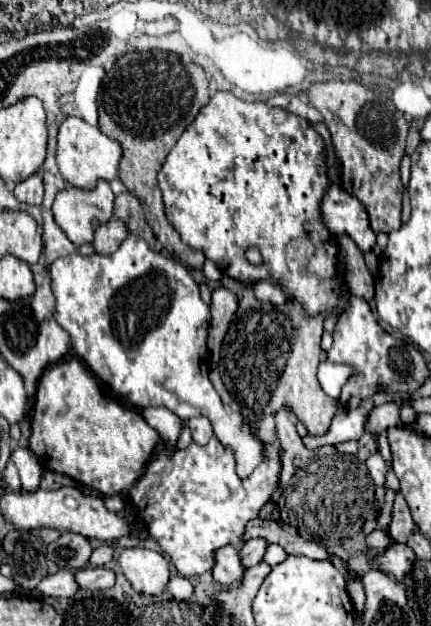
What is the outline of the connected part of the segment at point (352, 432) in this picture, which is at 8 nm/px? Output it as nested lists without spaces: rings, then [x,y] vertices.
[[[376,395],[376,397],[370,397],[362,403],[362,407],[358,407],[356,411],[342,411],[340,415],[336,415],[336,419],[332,421],[332,427],[328,429],[326,435],[322,437],[302,437],[304,445],[308,449],[318,449],[320,445],[334,445],[334,443],[342,443],[342,441],[350,441],[350,439],[360,439],[360,435],[364,433],[364,415],[386,403],[386,401],[394,401],[394,403],[400,403],[406,395]]]

